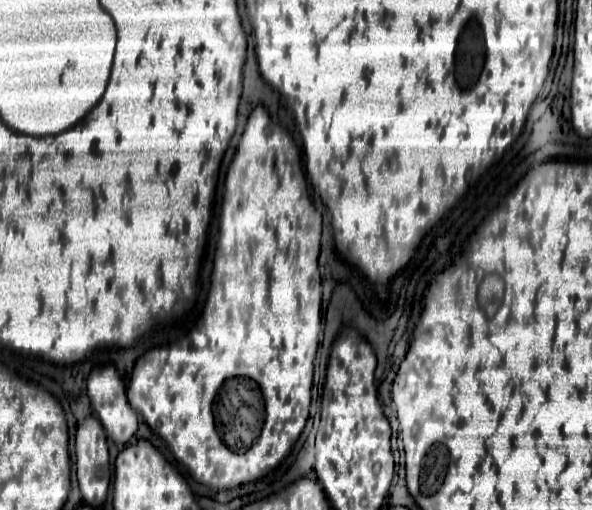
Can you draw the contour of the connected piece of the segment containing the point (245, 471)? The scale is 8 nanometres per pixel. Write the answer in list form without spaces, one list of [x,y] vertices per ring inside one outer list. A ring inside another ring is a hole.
[[[258,105],[248,115],[244,133],[226,171],[220,217],[222,223],[208,299],[188,343],[178,349],[173,344],[148,349],[136,361],[126,391],[132,409],[136,409],[152,431],[168,443],[168,449],[188,467],[190,475],[216,491],[256,481],[268,475],[288,455],[308,419],[314,357],[320,340],[322,289],[318,257],[322,217],[316,213],[308,195],[306,175],[290,133],[270,117],[264,105]],[[233,377],[254,379],[260,389],[264,389],[264,405],[268,409],[260,441],[256,441],[246,455],[228,453],[212,425],[212,397],[226,379]]]

